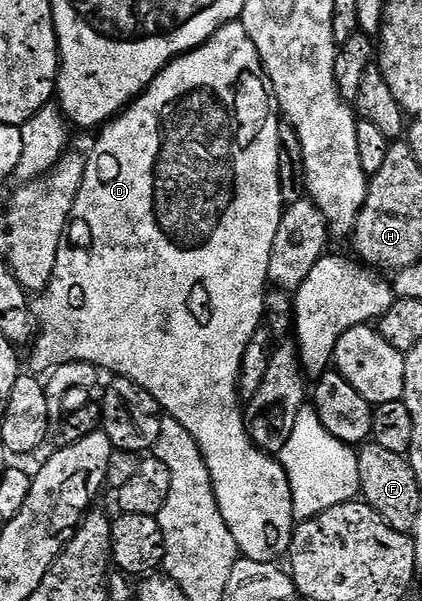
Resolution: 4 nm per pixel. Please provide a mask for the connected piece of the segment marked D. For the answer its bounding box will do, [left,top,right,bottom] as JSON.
[31,20,297,563]

